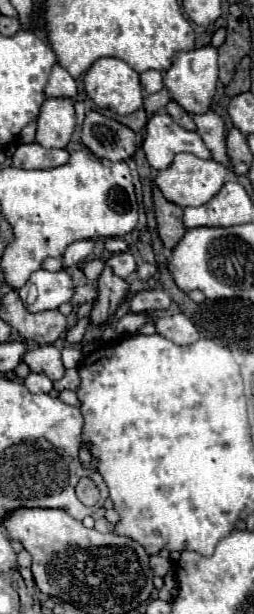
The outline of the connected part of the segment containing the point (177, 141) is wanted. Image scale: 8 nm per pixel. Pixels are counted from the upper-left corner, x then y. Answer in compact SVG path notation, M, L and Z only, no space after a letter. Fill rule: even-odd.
M153 113L145 125L145 133L143 151L149 165L157 171L167 169L177 153L191 153L201 159L211 159L211 151L207 151L199 135L181 129L167 113Z

